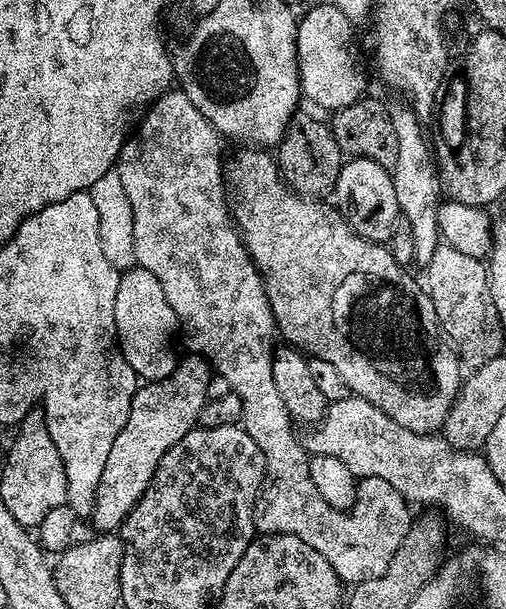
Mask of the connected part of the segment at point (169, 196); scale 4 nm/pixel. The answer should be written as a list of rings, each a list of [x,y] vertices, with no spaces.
[[[167,91],[149,105],[131,142],[126,143],[119,157],[123,190],[127,190],[127,198],[131,198],[135,260],[159,278],[178,321],[197,340],[194,349],[224,376],[231,390],[237,393],[243,404],[241,425],[265,452],[265,481],[256,527],[265,534],[292,532],[327,558],[340,581],[354,586],[364,580],[375,579],[388,570],[388,564],[402,545],[403,538],[407,537],[415,516],[409,513],[410,501],[386,480],[374,476],[366,476],[356,485],[355,499],[348,510],[338,510],[325,501],[310,477],[310,453],[295,436],[291,424],[293,415],[273,378],[270,361],[261,360],[253,366],[237,364],[235,358],[265,332],[273,330],[275,321],[262,273],[249,255],[249,249],[231,215],[231,208],[229,212],[225,205],[227,180],[221,177],[221,143],[223,140],[217,129],[207,122],[207,118],[203,118],[185,91]]]

